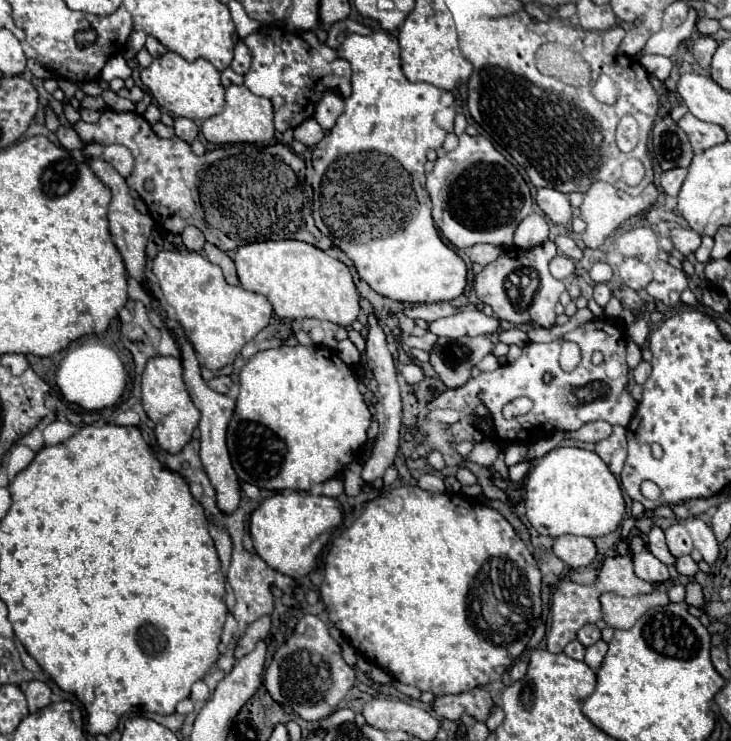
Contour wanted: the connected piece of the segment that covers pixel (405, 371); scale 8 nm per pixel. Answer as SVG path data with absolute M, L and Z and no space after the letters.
M415 363L403 365L401 375L403 375L403 379L405 379L409 385L417 385L419 381L423 381L423 369L421 369L421 367L417 367Z

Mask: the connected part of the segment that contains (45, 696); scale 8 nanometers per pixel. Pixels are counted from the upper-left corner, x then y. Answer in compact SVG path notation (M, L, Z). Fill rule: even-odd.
M29 681L25 695L27 695L27 701L29 701L31 713L35 713L35 711L39 711L39 709L43 709L51 703L51 689L41 681Z

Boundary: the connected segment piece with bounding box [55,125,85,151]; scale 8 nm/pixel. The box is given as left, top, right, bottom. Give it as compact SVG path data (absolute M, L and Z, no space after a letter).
M59 127L57 131L55 131L55 135L57 135L57 139L59 139L59 143L65 147L65 149L83 149L83 141L79 141L79 135L75 133L75 129L73 127Z

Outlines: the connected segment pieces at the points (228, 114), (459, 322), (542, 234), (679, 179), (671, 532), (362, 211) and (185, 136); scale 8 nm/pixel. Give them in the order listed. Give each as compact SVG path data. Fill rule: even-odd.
M231 85L225 91L225 109L203 121L201 133L209 143L224 145L233 143L257 143L267 144L274 138L273 107L271 101L265 97L253 95L245 85Z
M459 309L451 317L437 319L429 323L429 331L439 335L439 337L475 337L475 335L491 335L501 331L501 321L499 317L489 317L479 309Z
M531 213L517 227L515 245L521 249L531 249L531 247L547 241L547 235L549 235L549 223L545 221L545 217L539 213Z
M675 167L675 169L669 169L661 175L661 187L667 195L677 195L683 181L685 181L685 175L687 175L687 169L683 167Z
M675 523L671 525L667 531L667 545L669 545L669 551L677 551L681 555L687 555L693 551L693 541L691 541L691 535L687 533L687 529L681 525L681 523Z
M377 31L367 37L349 35L337 53L351 63L353 91L335 127L313 149L313 167L319 179L313 201L315 223L333 245L353 261L361 279L365 279L375 293L409 305L457 299L467 285L467 267L465 261L441 241L431 217L431 199L423 187L427 151L441 147L445 137L453 133L457 115L453 93L427 83L409 83L401 71L399 41L387 31Z
M177 117L173 129L175 129L175 135L181 137L183 141L187 141L187 143L193 143L197 139L197 135L199 135L197 125L191 119L185 119L185 117Z

